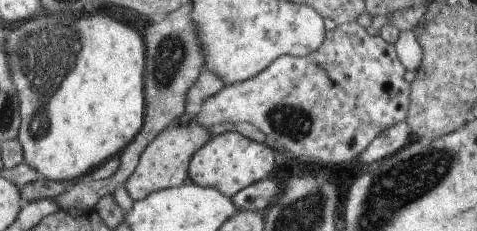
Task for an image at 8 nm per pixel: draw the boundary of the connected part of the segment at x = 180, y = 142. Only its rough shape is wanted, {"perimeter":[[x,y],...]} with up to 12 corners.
{"perimeter":[[194,112],[166,128],[126,182],[134,202],[186,186],[212,140]]}

